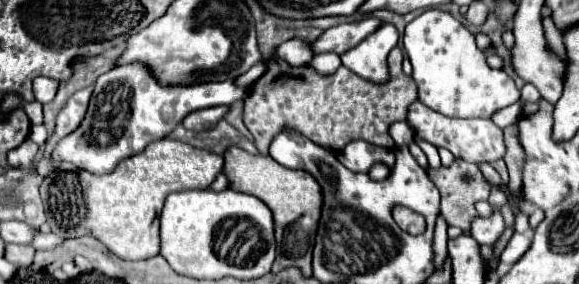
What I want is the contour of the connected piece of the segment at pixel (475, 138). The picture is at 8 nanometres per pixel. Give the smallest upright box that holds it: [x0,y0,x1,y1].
[406,99,506,163]

